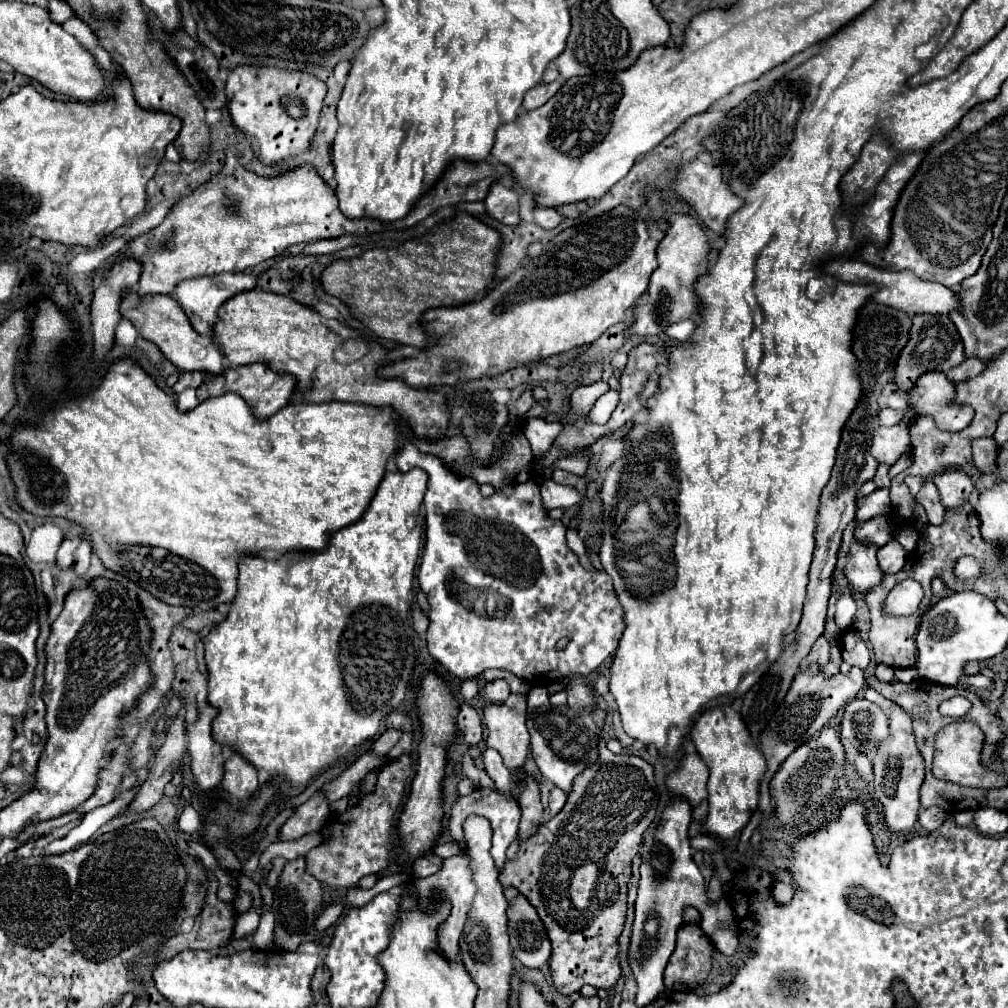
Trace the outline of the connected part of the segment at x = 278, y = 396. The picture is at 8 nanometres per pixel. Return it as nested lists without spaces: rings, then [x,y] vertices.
[[[251,364],[239,368],[225,368],[221,374],[207,378],[203,386],[197,388],[197,396],[199,400],[207,400],[211,396],[221,396],[225,392],[237,392],[247,400],[247,404],[259,418],[269,418],[289,402],[295,384],[297,378],[293,374],[277,374],[271,368],[267,368],[267,364]]]

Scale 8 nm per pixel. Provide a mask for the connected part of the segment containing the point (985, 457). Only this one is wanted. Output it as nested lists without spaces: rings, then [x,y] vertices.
[[[977,438],[973,444],[973,464],[979,472],[991,474],[997,460],[997,442],[995,438]]]

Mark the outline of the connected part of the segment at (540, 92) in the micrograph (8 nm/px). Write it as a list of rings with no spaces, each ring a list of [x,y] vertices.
[[[551,82],[551,84],[539,84],[531,90],[527,90],[527,94],[523,96],[523,104],[521,104],[521,112],[529,112],[529,110],[535,110],[539,106],[543,106],[557,90],[561,88],[559,82]]]

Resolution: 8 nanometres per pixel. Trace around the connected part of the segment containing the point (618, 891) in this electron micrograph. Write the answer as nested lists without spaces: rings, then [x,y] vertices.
[[[605,742],[599,744],[599,758],[595,764],[591,764],[589,768],[585,768],[575,780],[573,780],[573,790],[567,798],[567,804],[563,806],[563,810],[553,816],[547,824],[539,826],[539,830],[521,842],[519,852],[515,856],[515,860],[507,860],[503,866],[503,872],[499,874],[499,882],[503,886],[513,886],[517,888],[537,910],[547,936],[551,940],[551,958],[549,958],[549,968],[551,968],[551,978],[555,988],[561,994],[573,994],[579,992],[581,986],[591,984],[595,988],[611,988],[619,978],[621,978],[621,964],[619,964],[619,936],[623,932],[623,924],[625,924],[625,912],[627,912],[627,884],[631,878],[631,860],[637,856],[637,848],[643,842],[643,832],[647,830],[647,826],[653,822],[657,812],[657,786],[655,786],[655,776],[653,776],[653,768],[651,764],[647,764],[643,758],[639,756],[625,756],[625,754],[613,754],[605,748]]]

